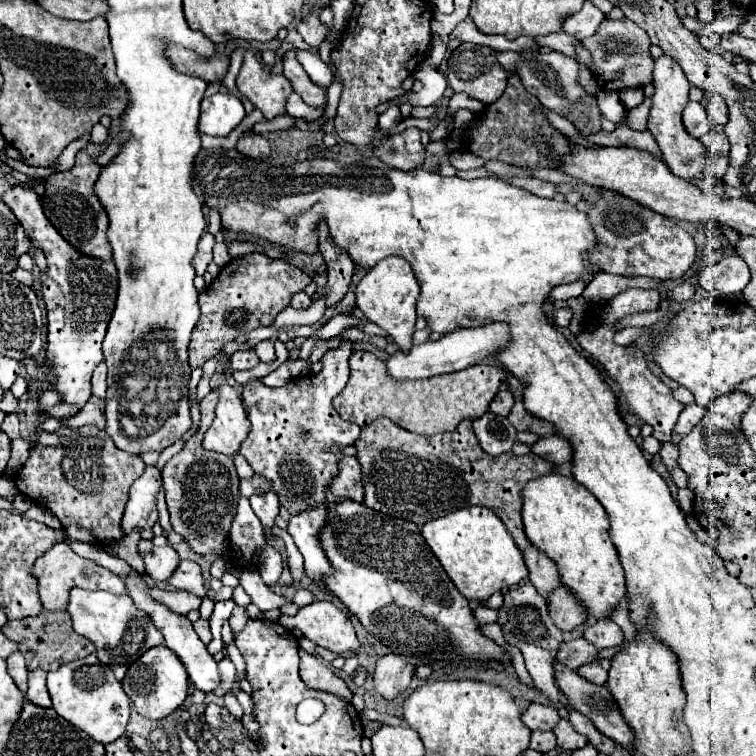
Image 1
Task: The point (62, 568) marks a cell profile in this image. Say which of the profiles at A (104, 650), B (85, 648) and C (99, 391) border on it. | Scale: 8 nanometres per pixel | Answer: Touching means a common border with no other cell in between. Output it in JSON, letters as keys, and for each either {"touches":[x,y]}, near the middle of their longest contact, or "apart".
{"A":{"touches":[91,589]},"B":{"touches":[54,610]},"C":"apart"}

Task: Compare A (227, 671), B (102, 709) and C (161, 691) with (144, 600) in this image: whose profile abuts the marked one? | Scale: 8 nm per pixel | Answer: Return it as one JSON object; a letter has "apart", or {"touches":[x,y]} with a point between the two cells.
{"A":{"touches":[221,677]},"B":"apart","C":{"touches":[181,663]}}

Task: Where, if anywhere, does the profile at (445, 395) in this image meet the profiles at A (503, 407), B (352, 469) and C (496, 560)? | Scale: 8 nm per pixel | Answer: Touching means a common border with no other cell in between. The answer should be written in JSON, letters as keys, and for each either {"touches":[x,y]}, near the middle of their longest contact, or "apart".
{"A":{"touches":[495,396]},"B":"apart","C":"apart"}

